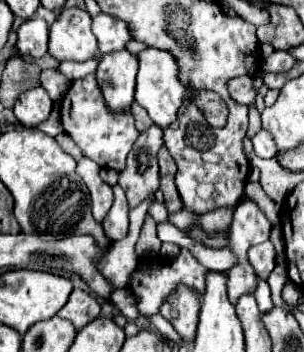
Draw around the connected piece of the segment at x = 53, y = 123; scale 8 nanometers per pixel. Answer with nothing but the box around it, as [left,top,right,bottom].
[36,108,63,137]

